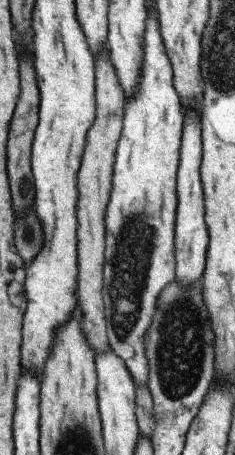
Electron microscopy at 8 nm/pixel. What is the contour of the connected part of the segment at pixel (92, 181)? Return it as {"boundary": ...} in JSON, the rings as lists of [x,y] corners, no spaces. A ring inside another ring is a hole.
{"boundary":[[[103,52],[99,58],[95,58],[95,120],[87,132],[85,148],[81,156],[81,166],[77,172],[77,264],[79,264],[79,276],[77,276],[77,306],[81,312],[81,328],[83,336],[89,348],[95,354],[103,353],[109,348],[105,338],[105,320],[103,320],[103,302],[101,302],[101,266],[103,266],[103,212],[109,198],[111,188],[111,166],[113,166],[113,154],[117,146],[122,129],[122,116],[124,107],[124,94],[118,83],[116,74],[113,74],[113,66],[107,58],[107,52]]]}

